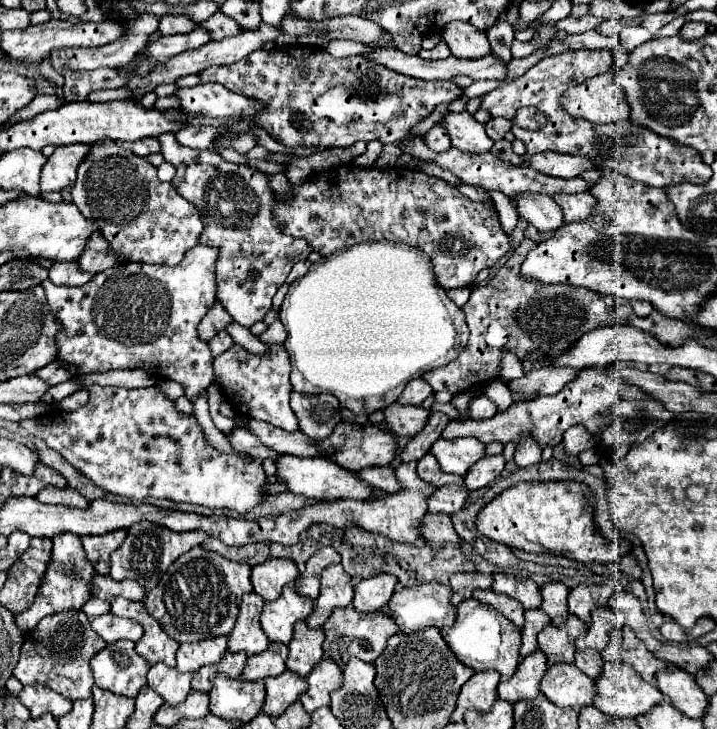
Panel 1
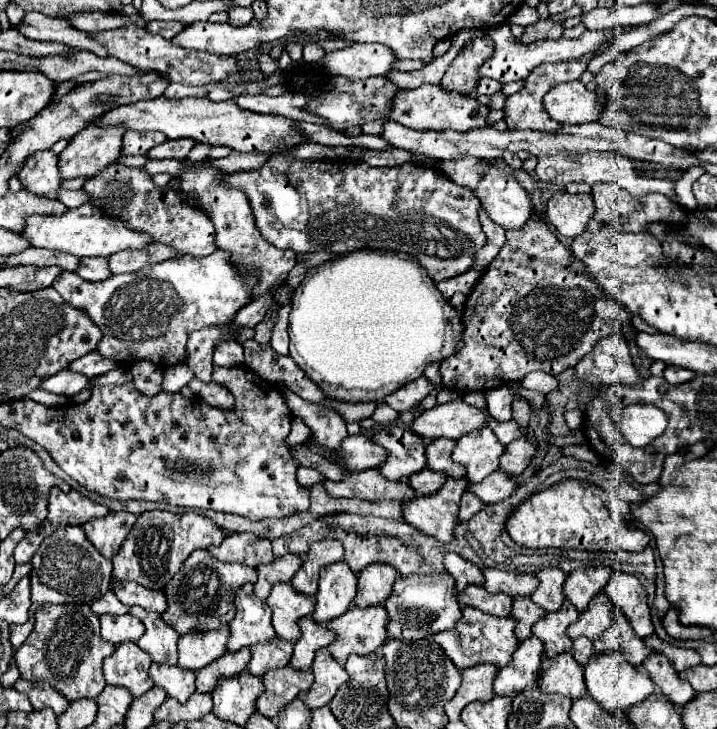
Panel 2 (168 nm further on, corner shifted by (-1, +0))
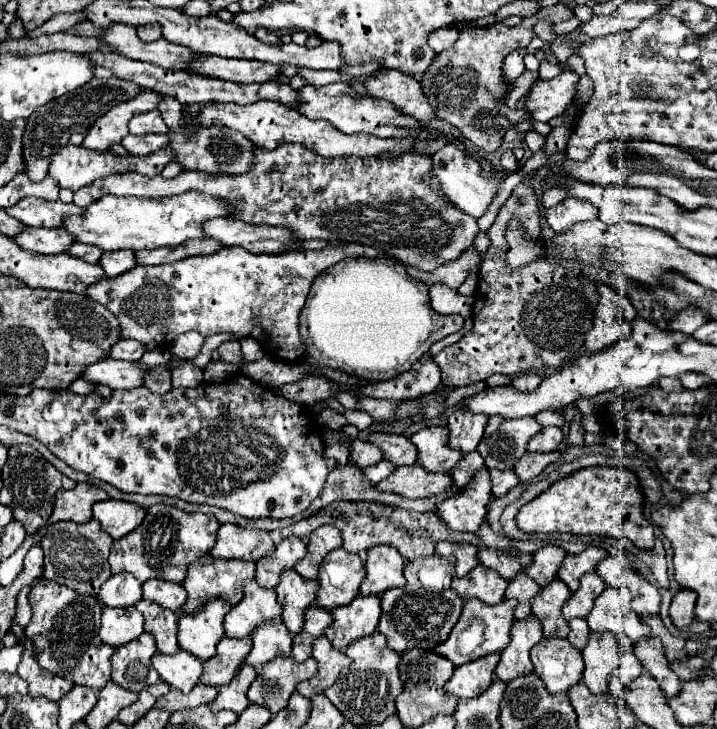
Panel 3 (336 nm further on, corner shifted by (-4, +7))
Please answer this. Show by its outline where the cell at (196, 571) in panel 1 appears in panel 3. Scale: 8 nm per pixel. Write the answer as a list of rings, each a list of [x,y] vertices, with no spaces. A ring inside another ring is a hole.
[[[205,556],[189,566],[187,578],[183,580],[183,588],[187,590],[189,598],[183,606],[183,614],[191,614],[199,610],[205,602],[213,598],[225,598],[229,604],[237,604],[243,598],[243,584],[255,576],[255,564],[253,562],[237,562],[237,560],[217,560],[213,556]]]

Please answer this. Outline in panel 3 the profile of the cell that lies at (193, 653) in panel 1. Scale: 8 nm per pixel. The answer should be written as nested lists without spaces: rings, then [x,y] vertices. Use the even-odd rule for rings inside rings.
[[[215,598],[201,606],[201,610],[193,614],[183,614],[179,618],[177,632],[179,646],[195,654],[203,662],[215,656],[215,646],[225,636],[223,618],[229,610],[231,610],[229,602],[225,602],[223,598]]]

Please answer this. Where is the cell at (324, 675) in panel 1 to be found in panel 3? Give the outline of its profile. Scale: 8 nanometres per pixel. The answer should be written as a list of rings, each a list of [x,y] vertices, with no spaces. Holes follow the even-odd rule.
[[[325,636],[313,642],[313,658],[319,664],[317,674],[297,686],[297,692],[307,698],[311,698],[313,694],[321,694],[325,688],[329,688],[337,680],[339,672],[351,664],[351,660],[341,650],[333,648]]]

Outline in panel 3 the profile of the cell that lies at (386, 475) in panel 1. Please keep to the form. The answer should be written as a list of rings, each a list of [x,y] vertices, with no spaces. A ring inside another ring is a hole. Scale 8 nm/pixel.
[[[477,452],[467,454],[467,456],[451,470],[455,488],[457,488],[457,490],[465,488],[465,486],[475,478],[475,474],[477,474],[481,468],[485,468],[485,462],[483,462],[481,454],[477,454]]]

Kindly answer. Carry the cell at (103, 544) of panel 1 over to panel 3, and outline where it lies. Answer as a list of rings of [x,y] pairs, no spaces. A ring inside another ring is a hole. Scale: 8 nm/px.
[[[105,500],[93,506],[93,518],[101,522],[103,530],[111,534],[111,538],[121,538],[133,532],[145,518],[145,510],[133,502],[123,500]]]

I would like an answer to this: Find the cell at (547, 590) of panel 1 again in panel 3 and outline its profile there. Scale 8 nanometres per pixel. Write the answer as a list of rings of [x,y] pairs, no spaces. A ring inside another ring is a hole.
[[[543,546],[533,554],[531,566],[525,568],[527,576],[531,576],[539,586],[547,586],[557,576],[561,562],[565,560],[565,550],[559,546]]]

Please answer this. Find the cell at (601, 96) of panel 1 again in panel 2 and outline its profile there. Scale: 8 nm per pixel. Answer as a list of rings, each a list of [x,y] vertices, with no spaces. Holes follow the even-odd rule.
[[[570,81],[550,89],[544,97],[544,107],[558,123],[592,123],[602,117],[604,103],[596,91],[588,91],[582,81]]]

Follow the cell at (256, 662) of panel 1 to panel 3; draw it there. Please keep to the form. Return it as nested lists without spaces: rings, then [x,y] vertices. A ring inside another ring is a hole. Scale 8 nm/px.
[[[281,618],[263,622],[263,626],[257,626],[257,630],[253,630],[251,634],[253,640],[253,648],[247,656],[247,662],[255,668],[263,666],[265,662],[273,660],[279,654],[291,654],[291,634],[285,628]]]

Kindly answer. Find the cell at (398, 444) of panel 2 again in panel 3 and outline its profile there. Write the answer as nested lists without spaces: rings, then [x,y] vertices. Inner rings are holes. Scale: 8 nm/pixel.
[[[425,428],[411,436],[411,442],[419,450],[417,464],[431,472],[449,472],[465,454],[449,446],[447,428]]]

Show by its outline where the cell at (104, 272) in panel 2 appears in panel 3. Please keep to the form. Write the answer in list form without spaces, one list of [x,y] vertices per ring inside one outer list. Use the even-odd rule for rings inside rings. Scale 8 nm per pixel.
[[[117,250],[117,252],[105,252],[99,264],[103,266],[105,274],[109,274],[109,278],[115,278],[133,270],[137,266],[137,260],[133,250]]]

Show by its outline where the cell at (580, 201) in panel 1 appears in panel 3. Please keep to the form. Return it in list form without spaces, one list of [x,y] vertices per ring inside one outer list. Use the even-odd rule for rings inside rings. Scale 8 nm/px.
[[[565,198],[553,208],[545,210],[545,220],[555,232],[563,232],[571,228],[577,222],[585,220],[595,220],[597,218],[597,208],[585,200],[577,198]]]

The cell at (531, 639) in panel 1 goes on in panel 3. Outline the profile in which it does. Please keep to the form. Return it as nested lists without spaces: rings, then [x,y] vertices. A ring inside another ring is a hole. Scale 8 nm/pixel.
[[[525,572],[517,574],[517,578],[509,580],[509,586],[505,590],[505,598],[515,598],[519,604],[515,608],[515,618],[523,620],[531,614],[531,598],[537,596],[541,588],[537,586],[537,582],[533,582]]]

